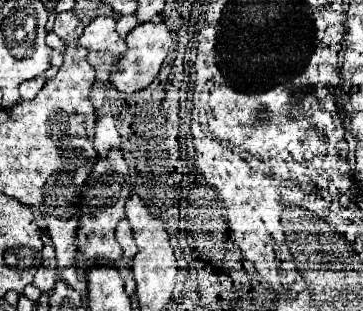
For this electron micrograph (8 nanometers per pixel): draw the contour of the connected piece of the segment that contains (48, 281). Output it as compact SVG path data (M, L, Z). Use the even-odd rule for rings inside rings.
M44 233L44 243L46 247L42 249L42 267L38 269L32 285L38 287L42 293L48 293L54 289L56 283L56 257L54 257L54 247L50 245L46 233Z

